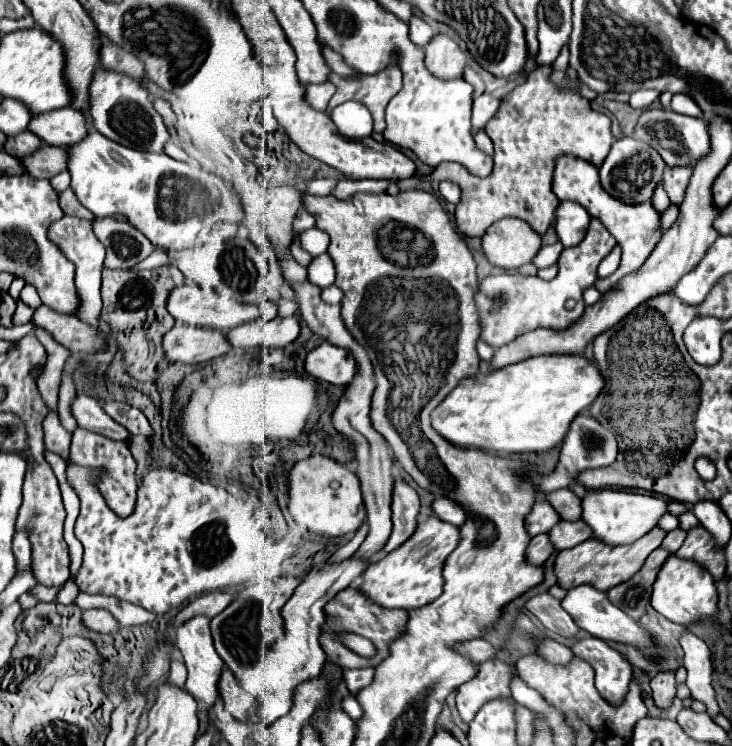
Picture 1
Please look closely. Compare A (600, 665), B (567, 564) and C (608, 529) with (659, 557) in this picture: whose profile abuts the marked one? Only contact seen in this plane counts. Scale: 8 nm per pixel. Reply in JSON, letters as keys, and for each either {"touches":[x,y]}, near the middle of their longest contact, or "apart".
{"A":"apart","B":{"touches":[636,572]},"C":"apart"}

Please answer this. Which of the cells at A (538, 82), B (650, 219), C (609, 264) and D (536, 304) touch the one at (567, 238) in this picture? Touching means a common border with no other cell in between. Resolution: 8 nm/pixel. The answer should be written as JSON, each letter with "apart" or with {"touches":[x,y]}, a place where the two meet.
{"A":{"touches":[553,213]},"B":{"touches":[579,204]},"C":"apart","D":{"touches":[582,238]}}

